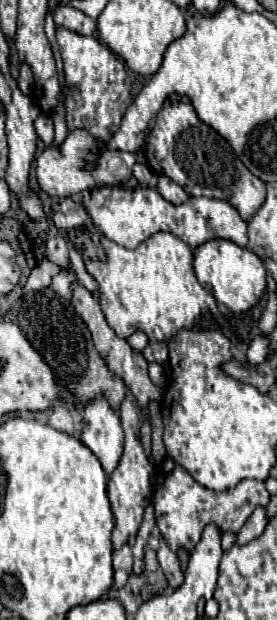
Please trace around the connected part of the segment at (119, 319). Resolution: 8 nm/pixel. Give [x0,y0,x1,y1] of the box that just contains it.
[85,232,219,342]

